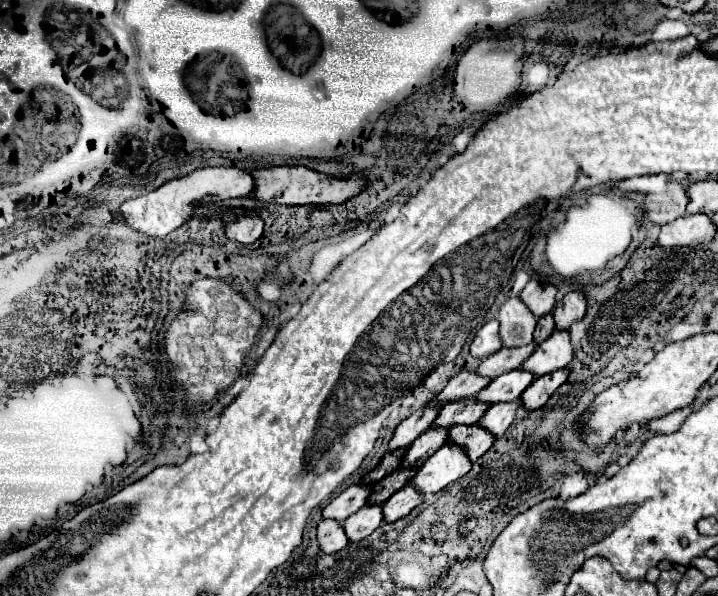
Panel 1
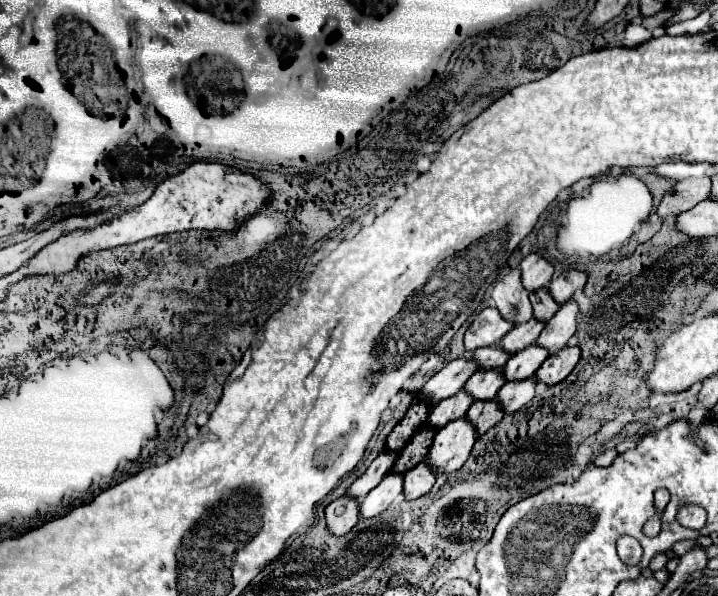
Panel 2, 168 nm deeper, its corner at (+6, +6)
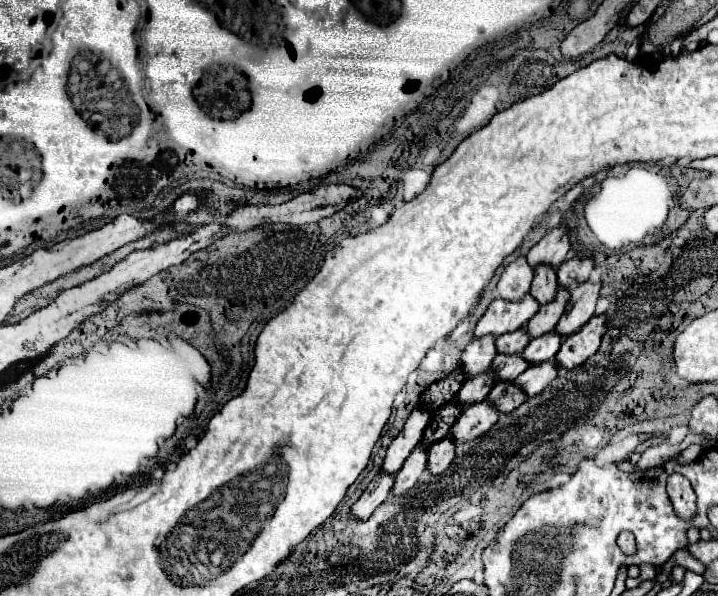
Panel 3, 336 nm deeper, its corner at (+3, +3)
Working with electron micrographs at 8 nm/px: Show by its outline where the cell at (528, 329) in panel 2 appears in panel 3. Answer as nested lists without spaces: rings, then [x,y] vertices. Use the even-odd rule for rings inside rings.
[[[559,288],[555,300],[545,304],[545,306],[541,306],[539,312],[527,322],[525,332],[529,332],[529,338],[543,336],[543,332],[551,332],[555,328],[557,320],[561,318],[567,300],[569,300],[569,290],[567,288]]]

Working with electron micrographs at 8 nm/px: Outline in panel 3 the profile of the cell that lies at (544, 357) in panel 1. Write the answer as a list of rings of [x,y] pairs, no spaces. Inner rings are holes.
[[[585,282],[573,288],[569,304],[565,306],[561,320],[557,322],[555,332],[561,334],[561,338],[567,338],[569,334],[581,330],[591,320],[597,298],[599,298],[599,282],[597,284]]]

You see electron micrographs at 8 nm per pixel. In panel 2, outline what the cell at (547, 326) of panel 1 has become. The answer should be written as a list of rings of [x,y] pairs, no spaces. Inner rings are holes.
[[[536,289],[530,293],[530,303],[534,307],[534,317],[536,319],[542,319],[542,321],[548,321],[554,317],[554,313],[558,311],[558,303],[552,299],[552,295],[548,293],[548,289]]]

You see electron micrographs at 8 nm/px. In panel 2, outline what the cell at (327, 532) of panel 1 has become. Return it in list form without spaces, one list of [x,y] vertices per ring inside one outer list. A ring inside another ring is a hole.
[[[348,495],[332,501],[326,507],[326,523],[330,533],[334,535],[348,533],[360,517],[360,503],[362,501],[358,497],[348,497]]]

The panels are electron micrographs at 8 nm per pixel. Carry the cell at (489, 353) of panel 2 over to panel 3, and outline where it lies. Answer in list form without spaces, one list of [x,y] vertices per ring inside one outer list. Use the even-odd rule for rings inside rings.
[[[515,330],[497,338],[497,352],[499,354],[519,354],[529,344],[529,336],[523,330]]]

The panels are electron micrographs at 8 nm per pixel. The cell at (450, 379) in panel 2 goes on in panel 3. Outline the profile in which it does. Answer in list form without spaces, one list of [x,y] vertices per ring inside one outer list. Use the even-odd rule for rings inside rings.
[[[493,336],[473,338],[461,356],[463,356],[461,364],[465,364],[465,376],[467,378],[473,378],[477,374],[487,372],[491,366],[491,360],[497,356],[495,338]]]

